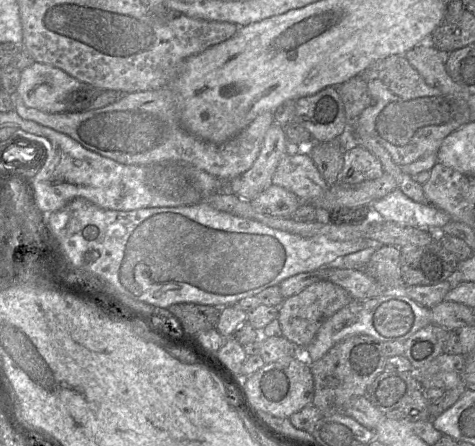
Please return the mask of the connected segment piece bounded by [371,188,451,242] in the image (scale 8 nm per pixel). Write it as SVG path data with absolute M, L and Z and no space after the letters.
M399 188L393 190L389 194L387 194L385 197L374 201L371 204L371 210L372 210L372 215L375 215L375 217L382 219L384 221L389 221L393 222L399 225L407 225L409 227L415 227L418 229L424 229L428 230L429 232L433 232L432 234L437 237L437 241L439 242L439 235L443 233L443 227L450 221L450 216L447 215L446 213L438 210L435 208L433 205L427 205L427 204L422 204L415 202L408 198L406 195L404 195Z

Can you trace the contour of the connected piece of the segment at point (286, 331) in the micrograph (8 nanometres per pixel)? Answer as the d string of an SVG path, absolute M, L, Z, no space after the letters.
M320 281L306 287L300 293L285 298L278 307L277 320L281 326L281 336L297 347L307 347L323 322L352 300L353 298L342 287L329 281Z

